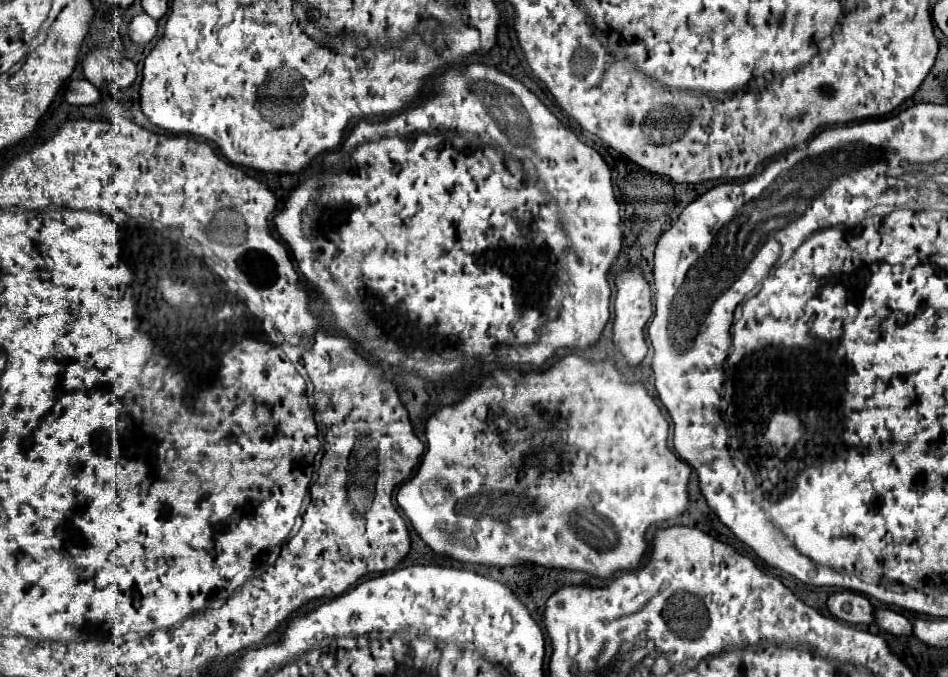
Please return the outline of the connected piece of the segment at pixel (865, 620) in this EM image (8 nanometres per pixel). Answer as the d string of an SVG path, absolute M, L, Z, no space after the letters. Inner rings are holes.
M837 592L829 596L827 608L835 618L845 620L849 624L873 624L875 622L873 604L857 592Z

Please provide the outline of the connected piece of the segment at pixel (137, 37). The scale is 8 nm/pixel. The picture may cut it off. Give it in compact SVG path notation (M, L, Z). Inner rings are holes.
M139 14L129 24L129 36L135 44L151 44L157 38L157 20L147 14Z

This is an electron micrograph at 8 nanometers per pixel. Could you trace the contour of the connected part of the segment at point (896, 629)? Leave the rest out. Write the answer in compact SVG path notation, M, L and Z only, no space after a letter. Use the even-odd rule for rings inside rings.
M879 608L877 610L877 624L897 636L911 636L913 634L913 624L907 620L903 614L897 614L889 608Z

